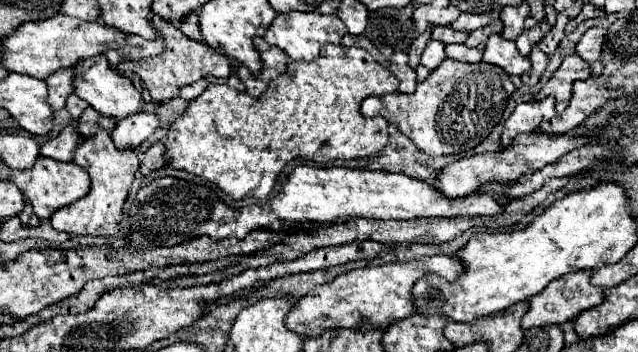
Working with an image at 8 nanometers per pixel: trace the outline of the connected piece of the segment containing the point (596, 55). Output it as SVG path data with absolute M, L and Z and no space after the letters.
M590 27L582 39L576 45L576 53L592 67L592 77L602 73L600 67L600 49L602 49L602 41L604 41L604 29L602 27Z

